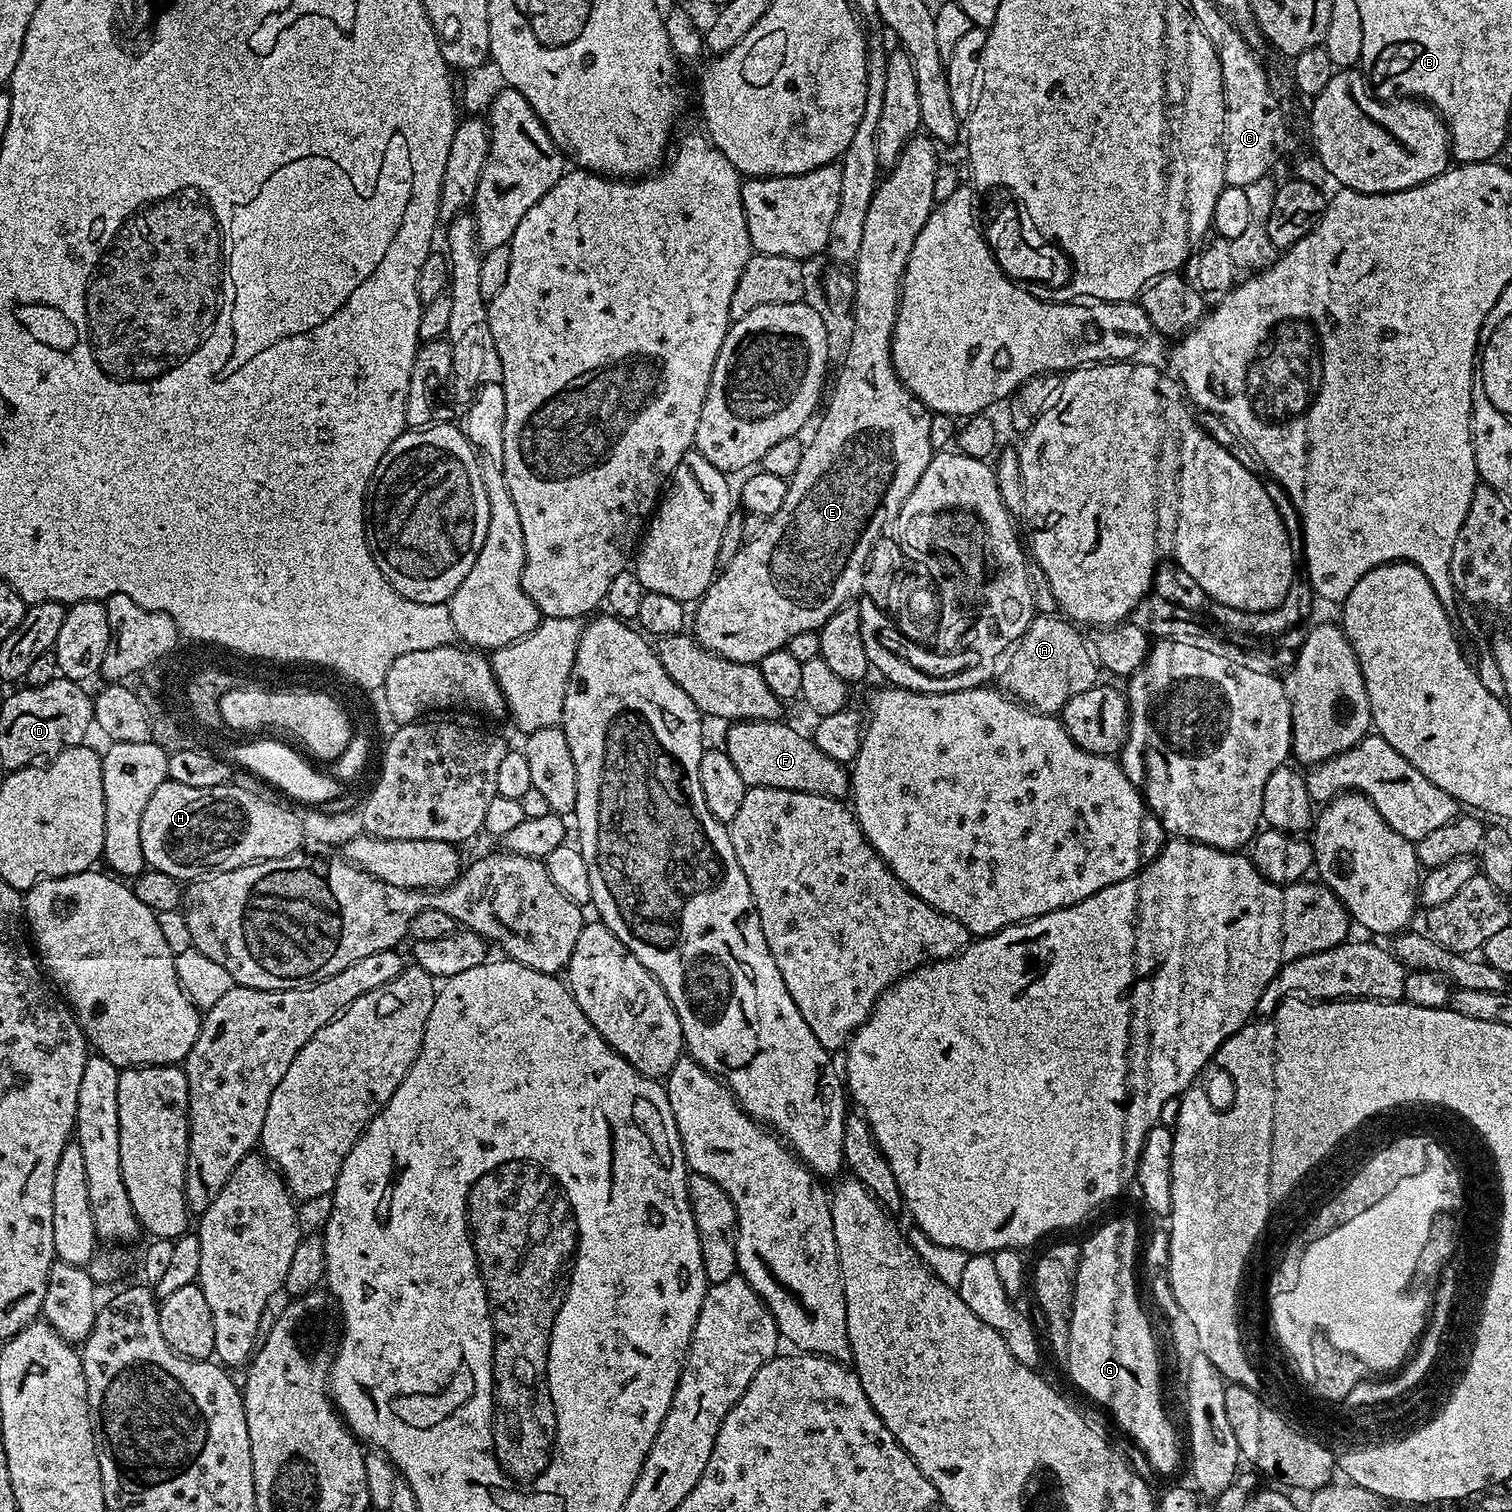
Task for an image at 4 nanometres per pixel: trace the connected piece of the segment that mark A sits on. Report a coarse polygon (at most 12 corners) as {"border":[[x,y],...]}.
{"border":[[1033,615],[999,687],[1058,714],[1098,683],[1087,639]]}

